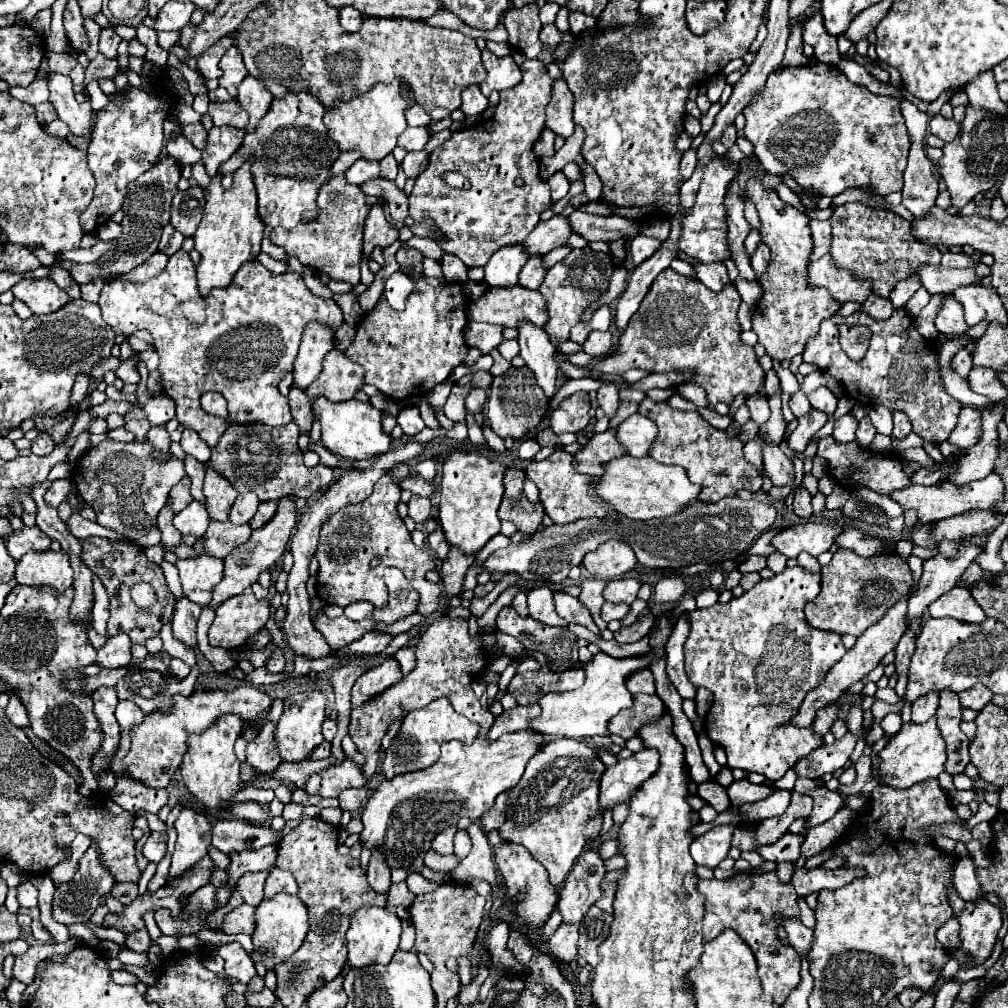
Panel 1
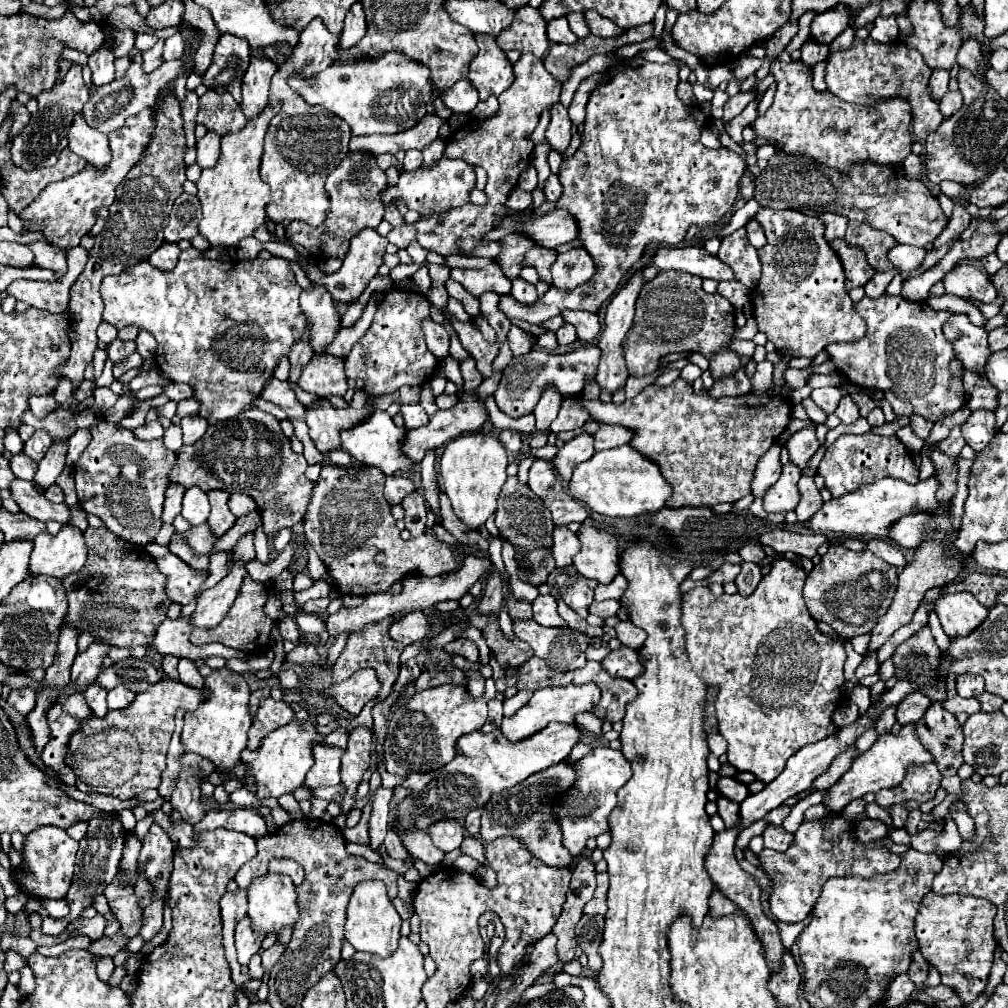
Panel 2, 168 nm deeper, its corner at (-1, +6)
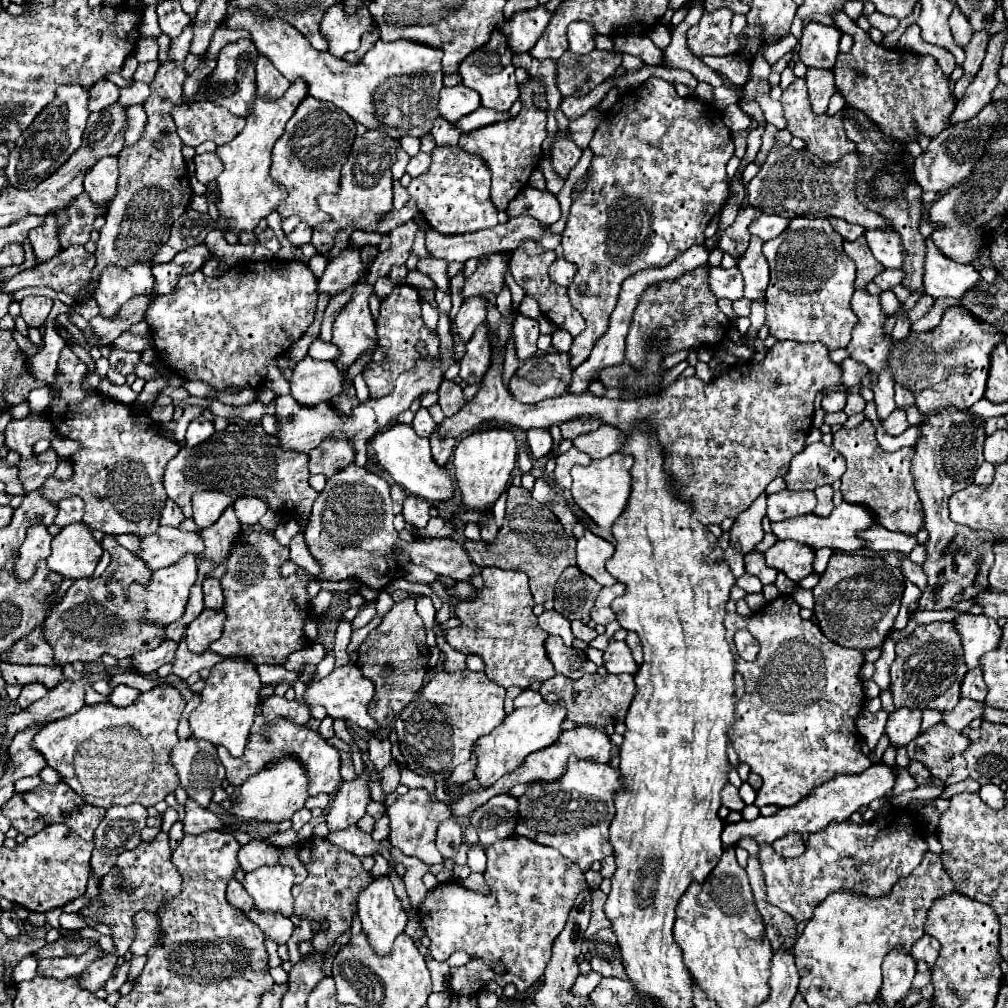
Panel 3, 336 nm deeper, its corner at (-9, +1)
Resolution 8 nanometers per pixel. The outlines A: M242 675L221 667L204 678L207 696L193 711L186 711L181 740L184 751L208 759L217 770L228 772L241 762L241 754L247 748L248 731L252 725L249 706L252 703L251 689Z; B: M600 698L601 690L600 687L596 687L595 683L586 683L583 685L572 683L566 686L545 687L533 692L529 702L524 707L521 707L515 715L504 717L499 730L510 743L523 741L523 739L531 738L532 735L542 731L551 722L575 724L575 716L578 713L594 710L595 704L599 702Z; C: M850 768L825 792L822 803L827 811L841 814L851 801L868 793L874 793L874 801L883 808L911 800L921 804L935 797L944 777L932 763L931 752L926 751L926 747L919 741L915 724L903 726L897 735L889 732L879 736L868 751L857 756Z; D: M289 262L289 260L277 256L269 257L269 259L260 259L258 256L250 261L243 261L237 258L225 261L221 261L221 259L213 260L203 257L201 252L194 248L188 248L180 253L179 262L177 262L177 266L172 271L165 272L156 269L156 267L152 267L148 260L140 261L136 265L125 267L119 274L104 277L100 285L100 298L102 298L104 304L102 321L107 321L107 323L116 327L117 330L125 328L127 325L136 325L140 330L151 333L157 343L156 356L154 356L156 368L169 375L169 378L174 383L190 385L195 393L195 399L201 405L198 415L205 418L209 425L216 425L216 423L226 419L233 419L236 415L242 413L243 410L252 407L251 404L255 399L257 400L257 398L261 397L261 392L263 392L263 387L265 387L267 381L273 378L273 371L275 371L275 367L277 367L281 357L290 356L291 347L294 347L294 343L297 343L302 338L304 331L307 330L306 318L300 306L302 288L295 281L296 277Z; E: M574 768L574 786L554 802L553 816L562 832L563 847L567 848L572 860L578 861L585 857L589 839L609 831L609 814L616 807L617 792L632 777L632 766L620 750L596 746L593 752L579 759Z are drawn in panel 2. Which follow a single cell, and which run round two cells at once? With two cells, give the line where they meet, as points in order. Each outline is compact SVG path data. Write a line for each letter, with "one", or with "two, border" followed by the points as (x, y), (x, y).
A: one
B: one
C: two, border (931, 763), (912, 765), (905, 772), (899, 785), (880, 789), (875, 794)
D: one
E: one

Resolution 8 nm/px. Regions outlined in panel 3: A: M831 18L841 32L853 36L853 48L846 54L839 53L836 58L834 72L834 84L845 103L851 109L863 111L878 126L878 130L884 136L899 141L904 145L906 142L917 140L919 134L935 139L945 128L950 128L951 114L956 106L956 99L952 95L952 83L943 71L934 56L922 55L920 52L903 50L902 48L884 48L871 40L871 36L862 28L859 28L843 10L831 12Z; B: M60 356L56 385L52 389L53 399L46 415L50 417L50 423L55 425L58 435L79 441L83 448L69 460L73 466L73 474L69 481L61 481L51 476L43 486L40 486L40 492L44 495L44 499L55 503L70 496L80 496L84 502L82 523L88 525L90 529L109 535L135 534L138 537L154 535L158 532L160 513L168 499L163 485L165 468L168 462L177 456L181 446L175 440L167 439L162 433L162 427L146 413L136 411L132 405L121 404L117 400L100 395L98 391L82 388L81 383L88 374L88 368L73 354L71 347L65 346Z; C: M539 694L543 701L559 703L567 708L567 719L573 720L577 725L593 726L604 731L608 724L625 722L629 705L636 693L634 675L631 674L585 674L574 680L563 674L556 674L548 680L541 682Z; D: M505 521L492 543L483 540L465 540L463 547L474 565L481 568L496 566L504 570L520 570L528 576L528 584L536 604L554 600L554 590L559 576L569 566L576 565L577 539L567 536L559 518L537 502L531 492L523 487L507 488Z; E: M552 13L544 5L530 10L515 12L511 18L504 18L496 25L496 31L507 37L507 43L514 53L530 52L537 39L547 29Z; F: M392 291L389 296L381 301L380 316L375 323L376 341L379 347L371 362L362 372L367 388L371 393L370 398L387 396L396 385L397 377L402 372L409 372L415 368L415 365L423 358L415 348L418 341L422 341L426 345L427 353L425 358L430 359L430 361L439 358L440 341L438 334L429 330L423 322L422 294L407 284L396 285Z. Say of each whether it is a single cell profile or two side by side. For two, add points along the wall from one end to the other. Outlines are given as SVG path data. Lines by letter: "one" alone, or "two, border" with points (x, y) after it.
A: one
B: one
C: one
D: one
E: one
F: one

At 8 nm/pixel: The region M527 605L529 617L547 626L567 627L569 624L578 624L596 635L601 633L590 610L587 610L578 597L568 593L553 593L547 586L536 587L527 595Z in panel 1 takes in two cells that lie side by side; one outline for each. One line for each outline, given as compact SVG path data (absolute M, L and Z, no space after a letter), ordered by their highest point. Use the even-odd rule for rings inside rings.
M547 586L533 588L527 595L529 617L547 626L567 627L569 623L558 616L555 609L553 592Z
M556 591L553 593L553 599L556 612L559 617L562 617L562 620L566 620L569 624L582 625L596 635L601 633L600 628L597 627L592 618L590 610L587 610L582 601L578 600L578 597Z

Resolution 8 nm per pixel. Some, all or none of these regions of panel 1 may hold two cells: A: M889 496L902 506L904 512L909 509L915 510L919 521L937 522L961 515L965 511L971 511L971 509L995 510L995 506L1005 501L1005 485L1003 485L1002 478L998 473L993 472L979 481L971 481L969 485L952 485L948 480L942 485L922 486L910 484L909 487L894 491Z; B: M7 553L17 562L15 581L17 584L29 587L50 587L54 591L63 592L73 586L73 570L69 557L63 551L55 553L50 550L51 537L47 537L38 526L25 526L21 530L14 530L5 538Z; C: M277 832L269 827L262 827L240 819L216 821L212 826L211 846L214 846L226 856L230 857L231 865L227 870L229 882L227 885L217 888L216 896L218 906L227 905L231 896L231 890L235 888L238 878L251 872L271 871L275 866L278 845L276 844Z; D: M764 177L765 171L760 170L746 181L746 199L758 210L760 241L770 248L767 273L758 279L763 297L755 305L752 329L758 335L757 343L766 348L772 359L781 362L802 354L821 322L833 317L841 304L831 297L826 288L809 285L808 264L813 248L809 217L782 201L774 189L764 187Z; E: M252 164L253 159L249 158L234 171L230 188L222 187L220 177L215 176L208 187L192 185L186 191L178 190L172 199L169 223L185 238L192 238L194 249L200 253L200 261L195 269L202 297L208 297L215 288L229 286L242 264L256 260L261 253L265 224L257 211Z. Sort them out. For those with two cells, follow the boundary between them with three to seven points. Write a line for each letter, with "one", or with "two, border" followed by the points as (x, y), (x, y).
A: one
B: two, border (49, 550), (28, 551), (17, 562)
C: two, border (275, 843), (265, 844), (258, 849), (243, 849), (240, 852), (231, 852), (229, 855)
D: one
E: two, border (203, 188), (205, 204), (197, 228), (190, 237)

